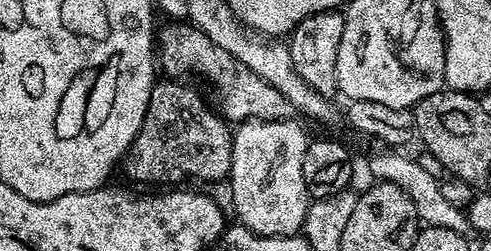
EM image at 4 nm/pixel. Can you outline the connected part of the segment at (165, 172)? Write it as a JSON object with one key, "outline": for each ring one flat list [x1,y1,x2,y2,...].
{"outline":[[162,77,155,82,150,100,148,101,148,109,144,113,144,121,140,125,140,133,136,133,136,137,132,141,132,145,126,150,124,156,124,168,126,167,126,175,130,179,135,179,138,183,174,183,170,185,178,185,181,179,199,179,202,183,214,183,217,179,225,180,230,173,232,165,232,127,227,120,218,114,217,110,212,109,211,104,202,100,202,95,194,87,189,87,189,82,179,81,174,77]]}

